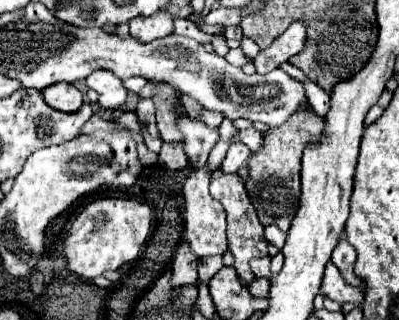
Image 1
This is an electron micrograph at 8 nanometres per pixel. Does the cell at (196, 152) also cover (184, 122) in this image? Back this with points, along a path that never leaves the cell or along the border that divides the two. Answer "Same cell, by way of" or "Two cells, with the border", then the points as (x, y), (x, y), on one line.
Same cell, by way of (191, 137)

